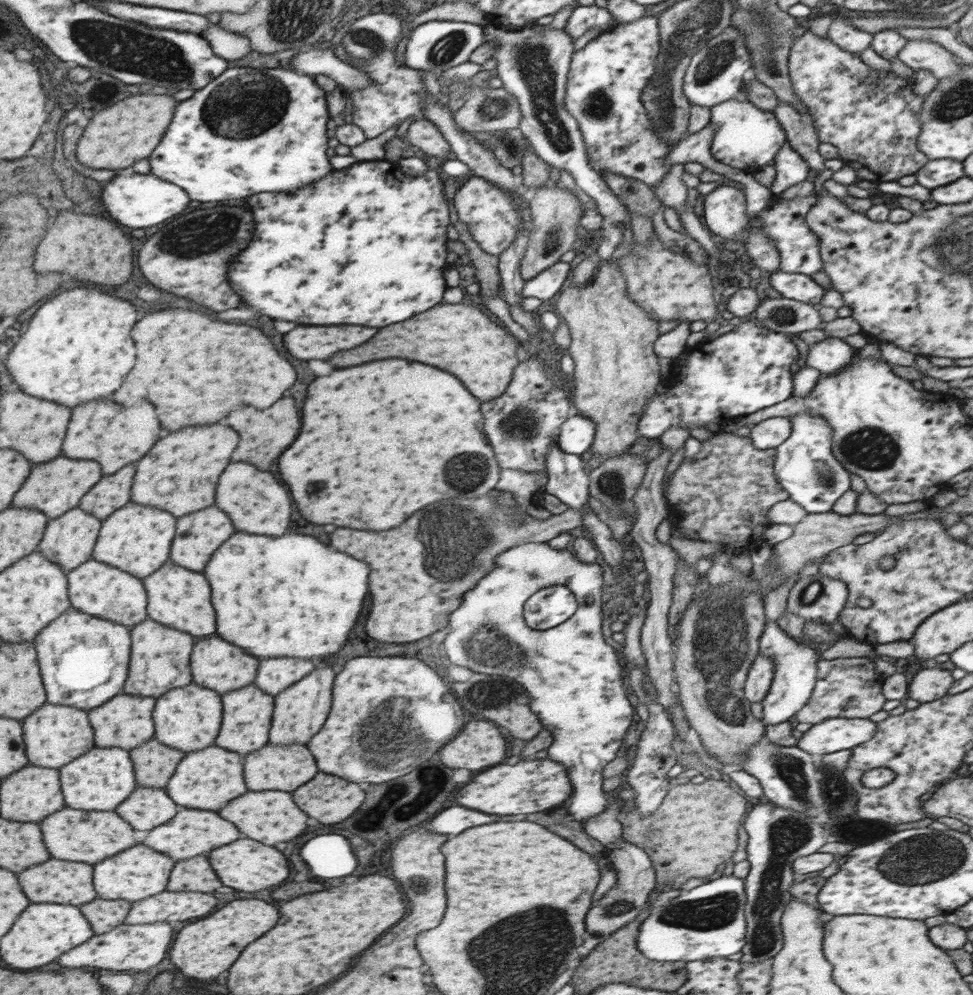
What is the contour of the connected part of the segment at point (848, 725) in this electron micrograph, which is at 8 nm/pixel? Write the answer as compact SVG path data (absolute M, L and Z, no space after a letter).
M867 717L828 718L812 725L796 746L817 759L838 750L855 749L870 740L876 729L877 723Z

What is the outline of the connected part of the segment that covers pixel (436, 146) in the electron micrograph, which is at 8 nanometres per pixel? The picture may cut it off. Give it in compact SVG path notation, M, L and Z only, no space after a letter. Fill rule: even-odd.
M426 118L413 121L405 134L407 141L429 157L446 159L452 156L448 141L440 129Z

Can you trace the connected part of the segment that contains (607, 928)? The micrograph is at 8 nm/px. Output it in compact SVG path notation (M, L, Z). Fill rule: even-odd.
M622 837L616 839L613 843L606 845L612 866L616 870L618 883L614 889L610 889L602 901L593 904L586 915L585 928L590 935L608 937L616 930L620 930L630 924L633 918L643 910L645 904L649 901L650 895L657 886L657 876L655 868L647 851L637 844L632 844Z

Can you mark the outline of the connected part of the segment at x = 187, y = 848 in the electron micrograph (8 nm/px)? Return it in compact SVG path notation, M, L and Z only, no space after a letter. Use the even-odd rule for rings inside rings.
M178 808L179 812L176 813L174 820L150 830L150 833L143 841L148 846L159 850L162 854L167 854L174 862L188 861L189 858L201 854L208 855L214 848L232 844L232 842L238 841L238 838L240 838L240 832L238 832L238 828L234 826L234 823L216 811Z

